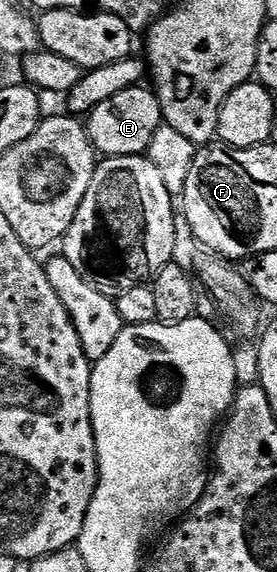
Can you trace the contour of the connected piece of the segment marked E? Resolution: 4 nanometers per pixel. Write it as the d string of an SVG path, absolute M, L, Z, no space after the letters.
M135 87L120 91L120 95L112 95L112 99L100 103L100 107L88 115L85 126L91 143L103 158L136 157L149 150L152 135L156 135L163 123L157 92L150 87Z

